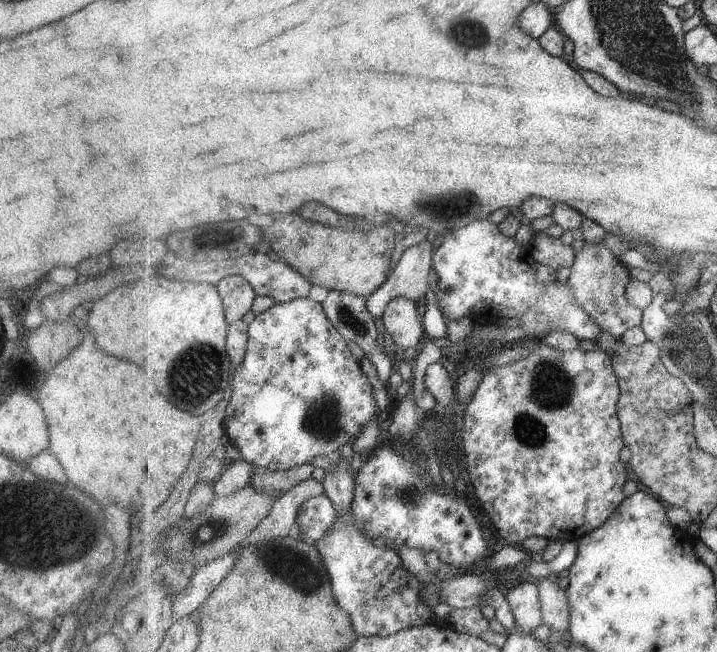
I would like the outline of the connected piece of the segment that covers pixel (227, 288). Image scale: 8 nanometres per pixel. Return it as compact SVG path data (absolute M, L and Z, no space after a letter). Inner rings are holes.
M229 275L222 278L216 286L226 306L227 322L243 320L243 316L252 310L257 298L254 286L241 275Z

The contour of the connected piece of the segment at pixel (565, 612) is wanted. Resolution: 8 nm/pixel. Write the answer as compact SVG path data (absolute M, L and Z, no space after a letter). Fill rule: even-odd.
M552 576L541 578L538 581L539 592L541 592L543 625L559 630L559 632L569 632L571 630L571 614L569 600L566 592L557 585L557 580L551 582Z

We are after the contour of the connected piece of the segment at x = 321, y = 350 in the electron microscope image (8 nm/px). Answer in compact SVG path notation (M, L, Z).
M310 296L298 298L291 302L276 302L275 306L255 316L248 328L248 349L245 358L239 366L235 367L236 372L234 374L232 395L227 407L227 418L225 418L228 440L237 445L245 461L270 471L291 470L291 468L313 462L315 456L324 455L331 457L331 452L337 452L341 446L345 446L348 442L355 442L365 424L369 424L374 418L377 422L377 417L381 411L377 407L377 402L375 402L373 384L371 384L370 378L367 378L363 370L361 370L359 360L355 358L355 354L351 352L351 348L347 344L349 344L348 340L331 322L322 303L315 302L315 299L312 299Z

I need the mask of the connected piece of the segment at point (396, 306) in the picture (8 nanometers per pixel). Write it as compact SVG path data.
M397 297L387 305L382 317L387 333L408 355L425 336L421 313L422 304L413 299Z

